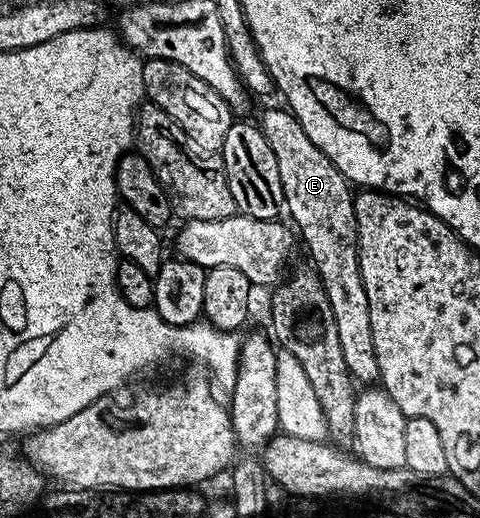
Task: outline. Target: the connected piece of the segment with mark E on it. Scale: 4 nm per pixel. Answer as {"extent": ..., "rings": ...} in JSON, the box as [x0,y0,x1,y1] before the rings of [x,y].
{"extent":[259,107,381,385],"rings":[[[281,107],[267,108],[261,115],[259,126],[263,137],[267,137],[267,145],[271,145],[271,153],[275,153],[275,162],[279,164],[284,210],[287,215],[289,211],[300,242],[301,239],[305,242],[310,257],[317,262],[315,270],[323,281],[327,301],[331,301],[331,313],[335,313],[339,345],[343,345],[343,361],[347,361],[347,369],[354,380],[361,382],[362,379],[365,385],[376,384],[381,374],[375,357],[375,337],[371,337],[371,305],[367,305],[367,289],[363,285],[357,252],[354,188],[345,174],[321,152],[319,145],[307,137],[293,112]]]}

